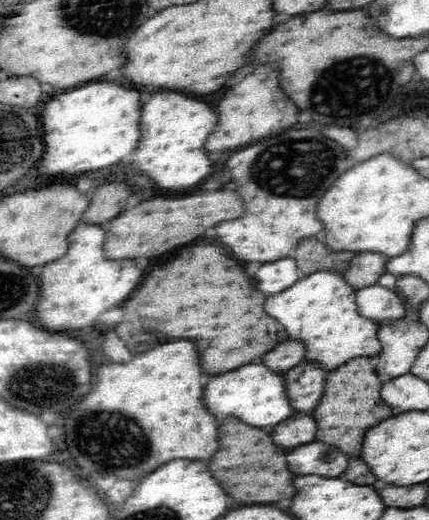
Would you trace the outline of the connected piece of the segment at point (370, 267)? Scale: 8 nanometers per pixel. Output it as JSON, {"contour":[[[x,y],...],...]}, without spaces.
{"contour":[[[359,252],[349,263],[347,271],[343,272],[343,278],[358,290],[377,284],[379,277],[384,274],[382,270],[387,261],[387,256],[377,252]]]}

